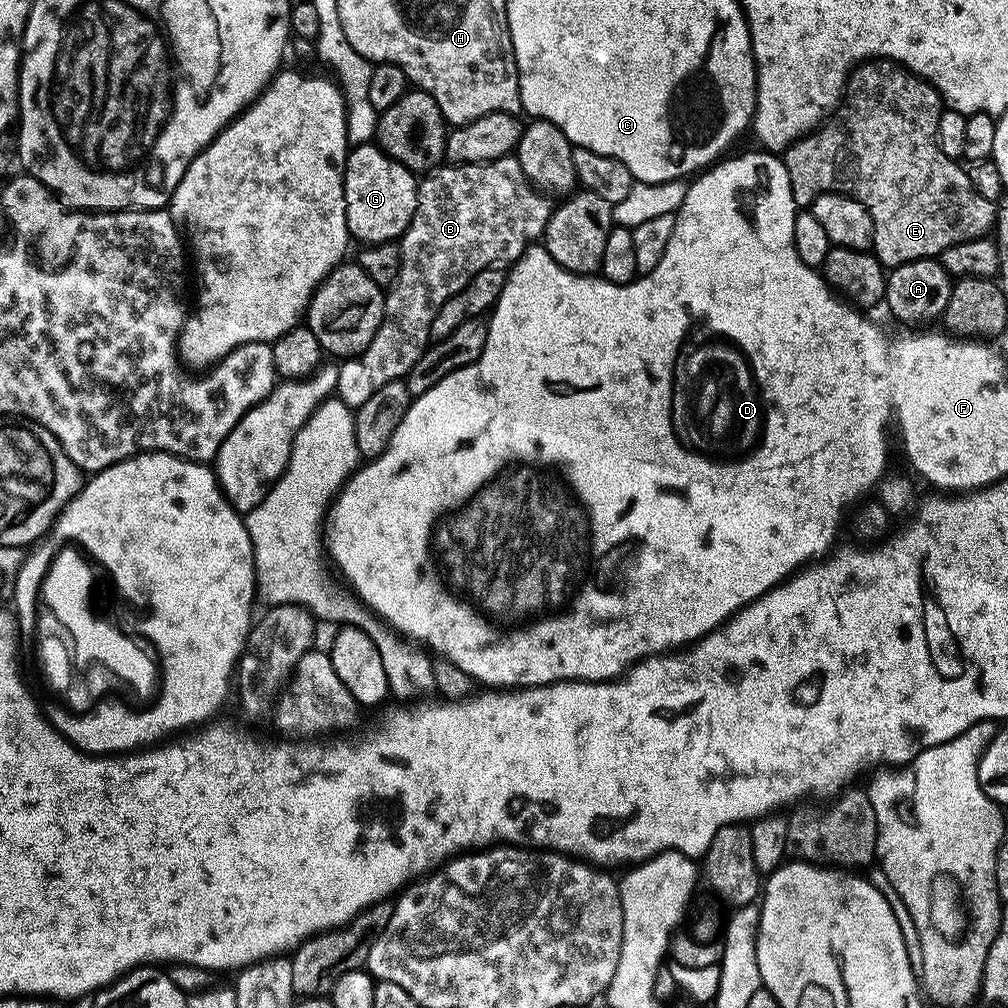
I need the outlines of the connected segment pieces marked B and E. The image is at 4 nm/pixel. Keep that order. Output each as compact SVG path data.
M509 154L497 160L484 160L480 164L449 163L447 165L448 168L444 167L437 166L433 168L431 172L427 173L419 181L416 190L416 209L410 218L408 229L405 230L404 235L399 237L398 240L400 245L400 269L398 270L396 280L392 284L392 287L387 289L384 298L384 321L378 326L378 334L374 334L370 346L366 346L366 350L361 352L359 356L345 359L339 365L340 373L338 374L335 395L341 402L353 410L360 408L362 402L366 402L366 398L370 398L374 394L374 390L382 390L382 386L386 386L386 382L404 380L407 377L408 372L414 366L414 362L418 362L418 358L422 358L425 350L428 349L428 345L432 340L430 322L434 322L434 314L438 314L438 310L442 310L442 302L446 302L446 298L458 294L458 290L462 290L482 270L499 265L501 263L499 260L503 256L508 259L508 262L519 260L524 255L525 248L543 237L544 231L546 230L546 222L552 217L553 201L548 201L551 199L529 180L528 175L522 170L522 166L516 161L515 155Z
M873 58L863 62L868 65L868 68L876 68L876 72L864 72L863 63L857 64L848 73L848 83L844 85L844 95L840 103L836 105L831 115L819 125L819 128L824 132L828 132L828 128L835 128L835 147L826 158L828 164L832 164L832 168L828 168L828 191L842 192L845 196L853 196L855 200L860 200L866 206L866 210L870 214L870 222L872 223L871 251L876 259L884 265L885 269L891 270L911 260L926 260L939 257L941 252L946 251L946 249L958 242L979 240L987 237L993 231L996 222L995 203L982 198L982 194L978 194L978 190L974 190L974 186L966 182L965 169L963 167L959 168L961 165L957 161L946 158L946 154L942 154L942 150L936 141L938 118L942 111L940 92L932 84L929 88L924 88L928 81L923 80L920 76L912 80L912 84L900 84L900 80L892 80L892 72L884 72L884 68L892 68L892 65L896 63L894 60Z

